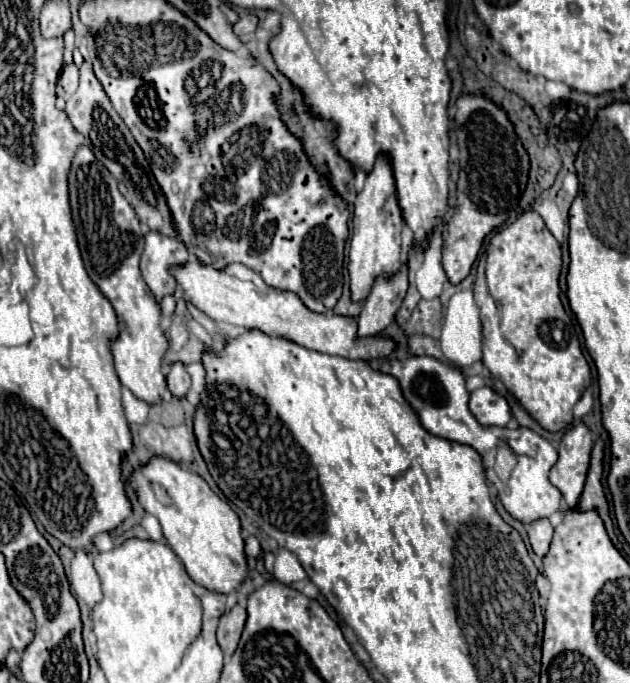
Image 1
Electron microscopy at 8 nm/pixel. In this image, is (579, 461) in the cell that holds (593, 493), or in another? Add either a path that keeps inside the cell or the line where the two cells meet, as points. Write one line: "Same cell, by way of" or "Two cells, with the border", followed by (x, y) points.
Two cells, with the border (578, 509), (580, 497), (582, 496), (585, 487), (588, 469), (590, 469), (591, 454), (593, 451), (595, 440)

